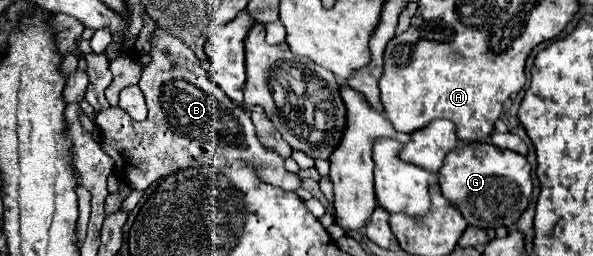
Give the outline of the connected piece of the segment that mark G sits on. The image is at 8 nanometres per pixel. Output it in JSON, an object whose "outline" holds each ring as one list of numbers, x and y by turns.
{"outline":[[462,143,450,151,438,173,442,195,460,209,462,217,482,229,512,227,532,199,532,173,524,155,488,143]]}

